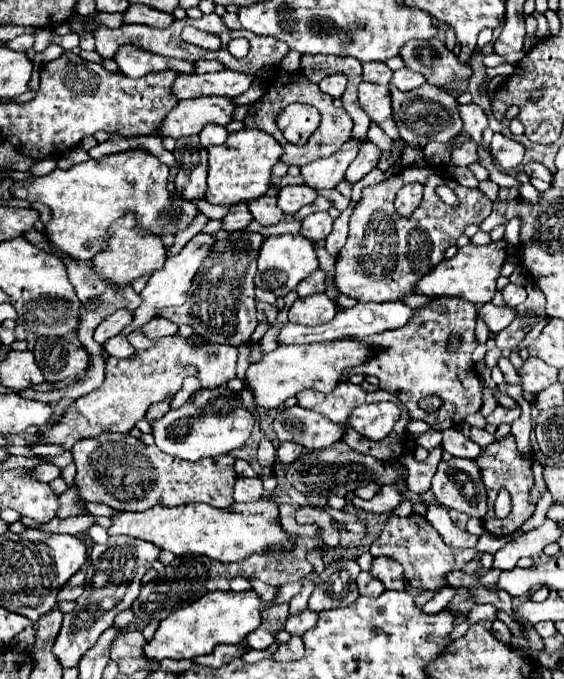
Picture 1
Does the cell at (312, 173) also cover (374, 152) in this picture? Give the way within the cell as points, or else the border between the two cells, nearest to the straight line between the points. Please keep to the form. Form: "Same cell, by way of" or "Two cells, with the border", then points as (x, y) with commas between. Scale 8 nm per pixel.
Two cells, with the border (344, 179), (345, 172), (347, 171), (349, 164), (351, 164), (351, 162), (357, 157), (359, 150), (364, 145), (366, 145), (368, 141)

